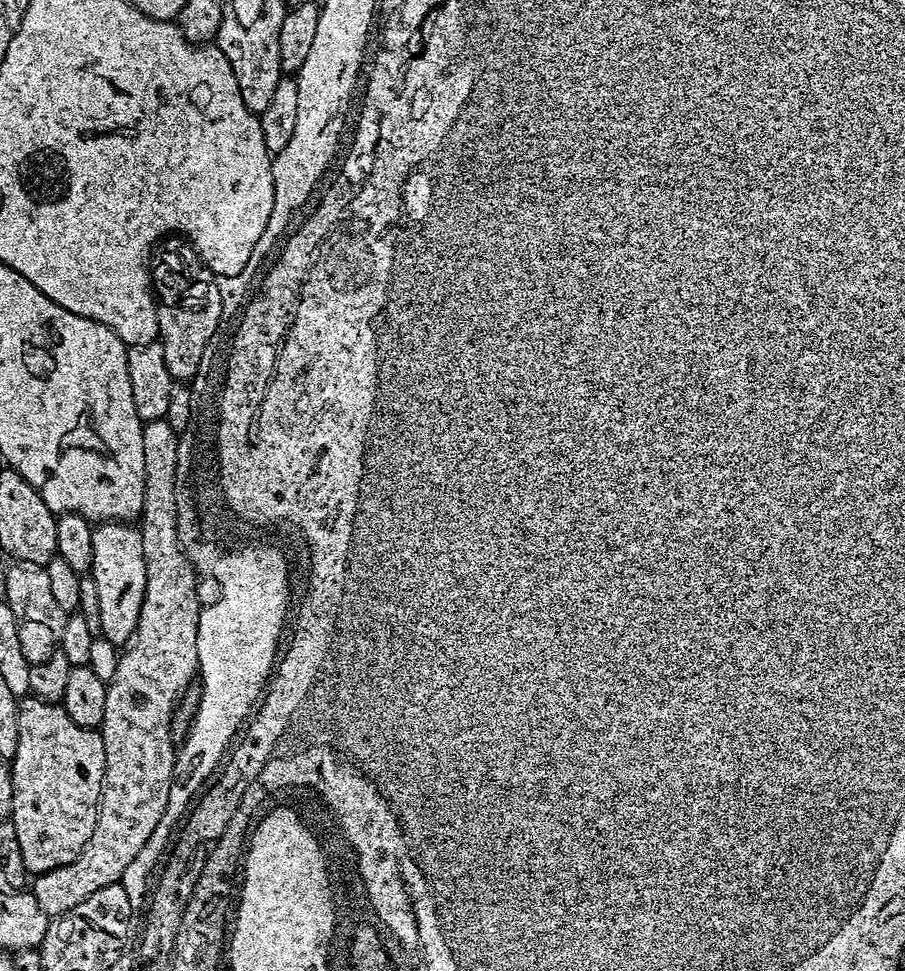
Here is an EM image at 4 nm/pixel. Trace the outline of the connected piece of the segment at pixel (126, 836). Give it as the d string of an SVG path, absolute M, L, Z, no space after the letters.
M104 772L104 792L100 795L96 829L82 854L78 854L74 862L41 872L31 881L30 891L49 917L69 912L78 902L86 902L90 894L102 890L102 886L123 881L126 866L134 862L140 844L162 816L165 782L170 775L169 772Z

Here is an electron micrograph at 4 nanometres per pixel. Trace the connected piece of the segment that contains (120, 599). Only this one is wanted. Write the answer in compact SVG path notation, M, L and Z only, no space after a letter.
M105 521L92 530L94 562L90 578L94 580L96 604L98 606L98 620L102 630L101 635L111 640L118 640L122 634L122 624L134 626L140 620L140 610L144 601L140 596L145 596L148 574L145 564L145 550L139 529L130 522Z

